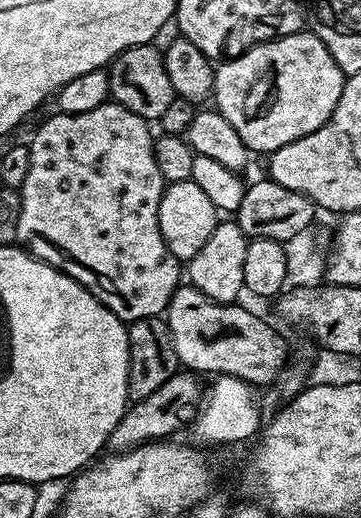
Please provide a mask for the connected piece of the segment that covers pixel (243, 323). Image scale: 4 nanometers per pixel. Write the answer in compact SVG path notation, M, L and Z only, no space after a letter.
M191 283L181 284L176 290L176 294L168 304L166 320L170 327L170 335L174 339L174 351L181 366L197 375L212 373L211 375L237 377L253 387L259 387L259 385L268 385L271 381L273 384L289 364L287 343L258 314L243 309L240 303L220 305L206 295L202 295L202 291L198 291Z

